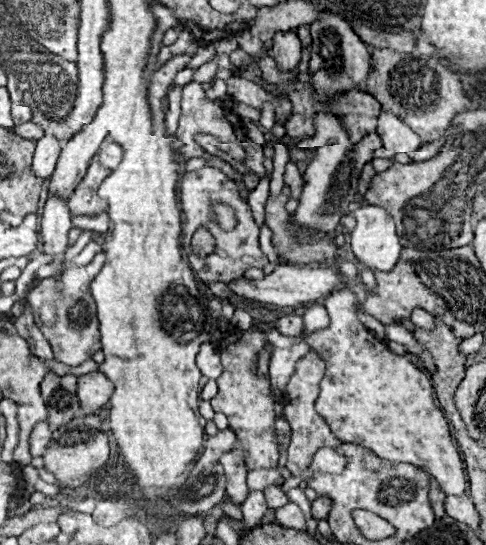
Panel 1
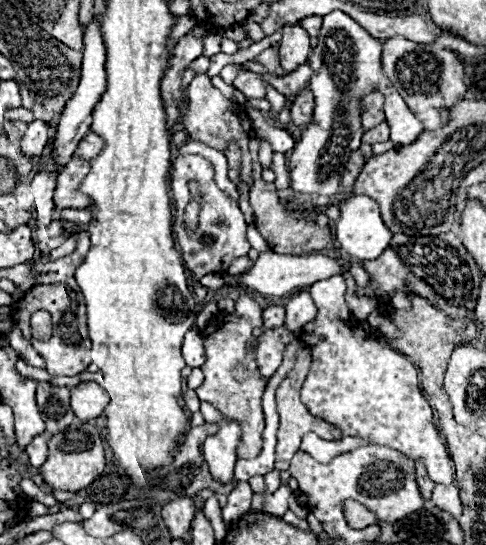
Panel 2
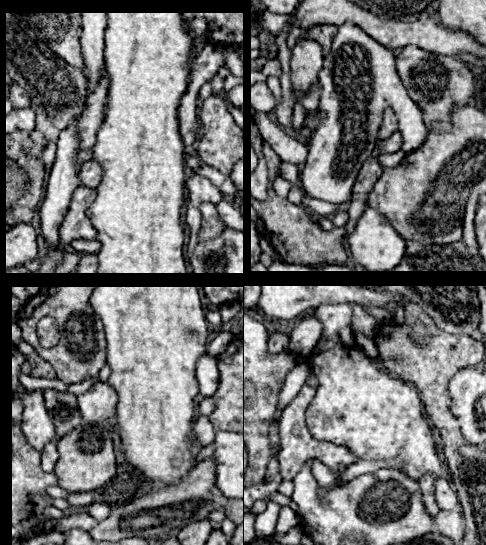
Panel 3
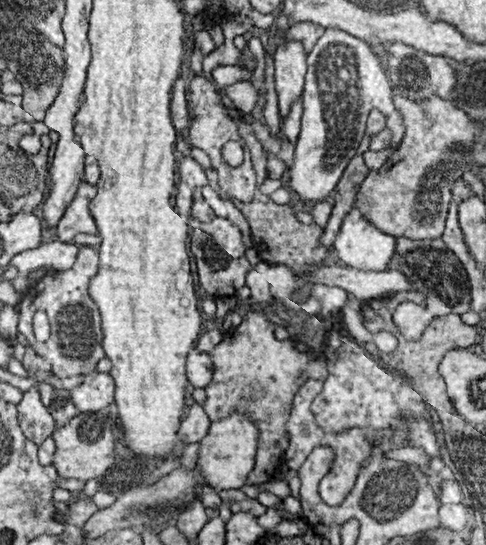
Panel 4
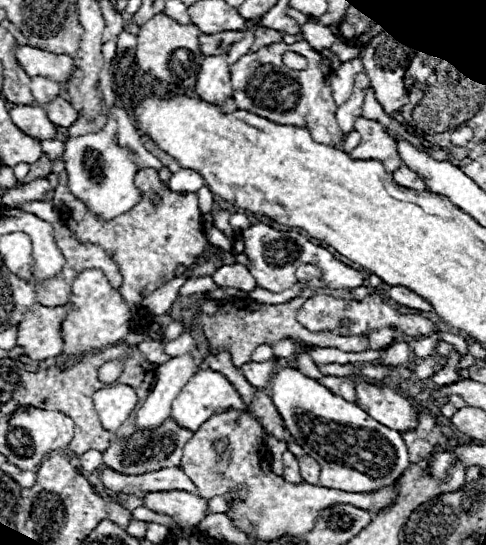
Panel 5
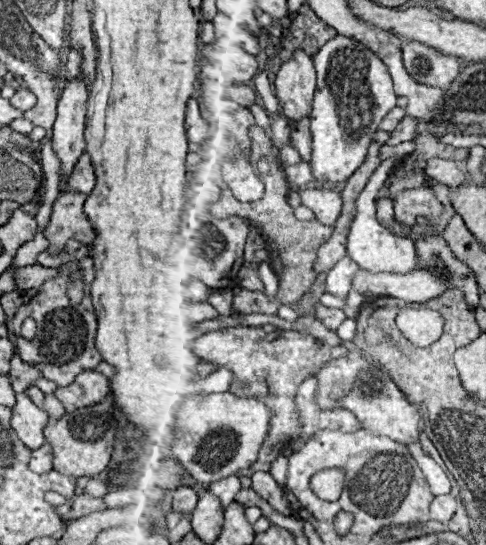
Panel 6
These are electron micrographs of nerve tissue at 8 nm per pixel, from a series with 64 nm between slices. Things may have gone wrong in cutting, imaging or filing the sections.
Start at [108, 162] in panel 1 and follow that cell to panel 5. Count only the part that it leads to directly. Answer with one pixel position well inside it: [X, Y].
[405, 178]

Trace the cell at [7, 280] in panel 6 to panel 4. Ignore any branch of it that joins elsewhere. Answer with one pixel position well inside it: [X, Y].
[6, 293]

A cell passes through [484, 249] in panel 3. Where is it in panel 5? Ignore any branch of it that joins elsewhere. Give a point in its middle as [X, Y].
[188, 510]

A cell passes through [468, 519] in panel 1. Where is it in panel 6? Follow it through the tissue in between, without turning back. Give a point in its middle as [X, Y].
[443, 508]

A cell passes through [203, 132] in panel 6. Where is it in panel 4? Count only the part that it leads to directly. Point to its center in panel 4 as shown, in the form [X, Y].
[180, 111]

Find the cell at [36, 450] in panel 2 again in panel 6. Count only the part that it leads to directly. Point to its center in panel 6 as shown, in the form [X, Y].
[42, 462]

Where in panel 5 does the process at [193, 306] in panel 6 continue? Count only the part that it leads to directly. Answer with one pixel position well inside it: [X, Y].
[220, 219]

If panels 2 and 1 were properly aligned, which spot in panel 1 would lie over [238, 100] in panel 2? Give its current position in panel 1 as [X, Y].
[232, 109]

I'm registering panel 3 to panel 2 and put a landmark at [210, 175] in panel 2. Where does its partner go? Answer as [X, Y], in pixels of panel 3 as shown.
[220, 199]

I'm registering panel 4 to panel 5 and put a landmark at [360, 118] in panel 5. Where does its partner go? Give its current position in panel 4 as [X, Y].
[60, 244]

